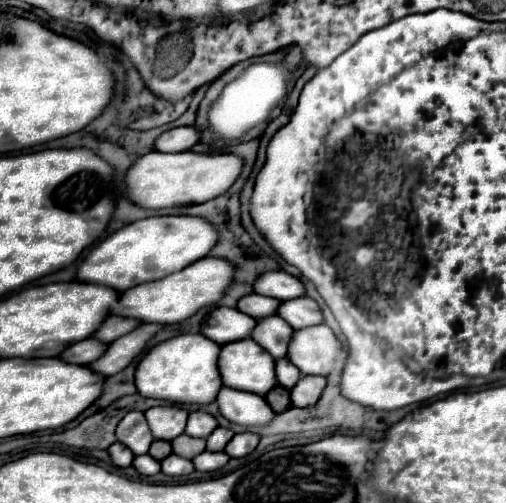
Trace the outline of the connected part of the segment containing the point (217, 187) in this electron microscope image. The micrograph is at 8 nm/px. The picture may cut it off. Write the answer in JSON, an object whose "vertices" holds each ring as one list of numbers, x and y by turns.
{"vertices":[[150,152,140,156,126,174,128,196,142,208,170,208,182,204,202,204,222,196,232,188,244,168,238,154,206,154,206,152]]}

